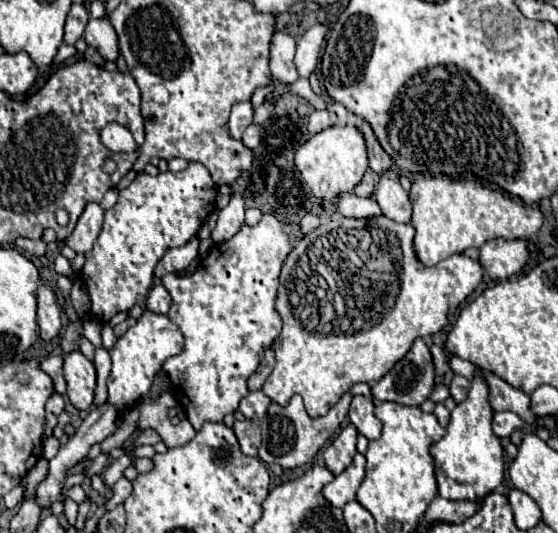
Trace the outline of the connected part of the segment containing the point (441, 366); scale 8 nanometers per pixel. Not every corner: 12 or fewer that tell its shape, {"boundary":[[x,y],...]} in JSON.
{"boundary":[[436,344],[430,346],[436,374],[448,372],[448,354]]}

